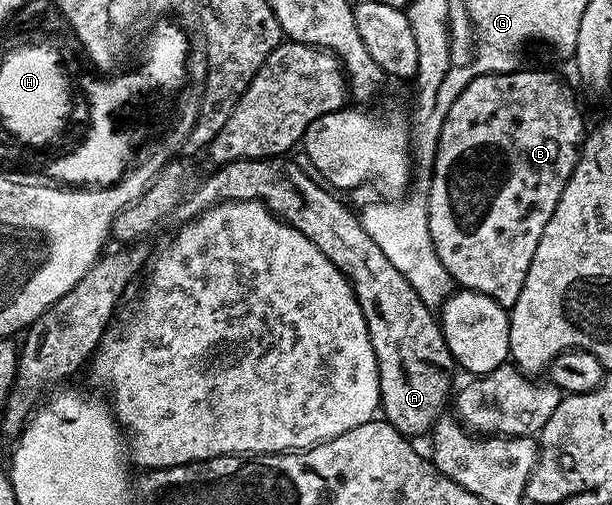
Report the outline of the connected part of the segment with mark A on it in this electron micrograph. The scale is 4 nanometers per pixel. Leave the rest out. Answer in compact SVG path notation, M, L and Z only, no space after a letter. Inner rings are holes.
M280 156L224 162L208 178L201 179L195 191L180 206L179 193L187 186L187 170L179 160L172 160L159 171L145 192L137 196L137 200L117 212L110 237L114 241L116 238L119 244L138 243L150 230L157 229L159 221L175 209L176 216L183 218L179 220L190 220L224 200L263 203L276 218L309 236L309 240L321 248L323 255L346 274L365 316L367 331L371 333L373 352L379 365L382 417L406 438L418 439L418 434L426 430L428 433L439 421L453 394L451 369L456 369L457 363L443 338L440 319L431 315L434 314L432 307L425 305L413 284L409 284L393 264L389 264L389 256L377 248L361 218L359 223L358 216L341 199L334 198L339 196L314 177L311 179L289 159Z

